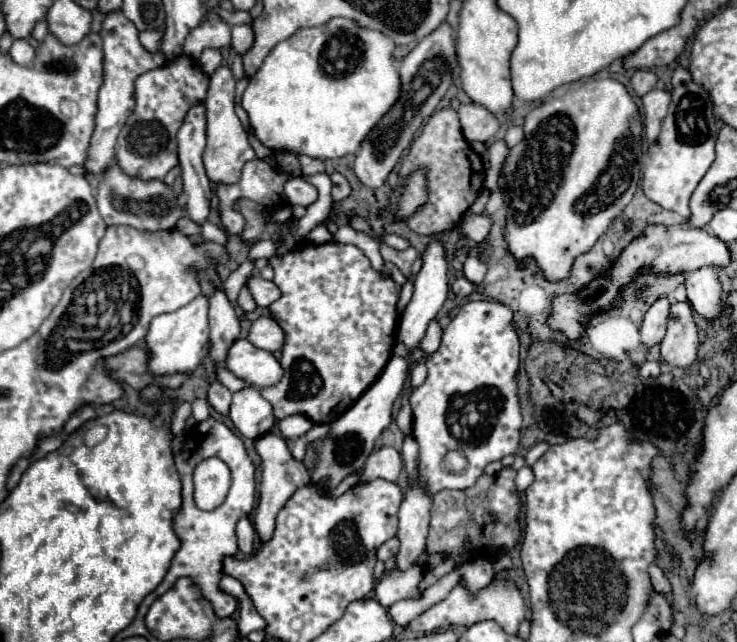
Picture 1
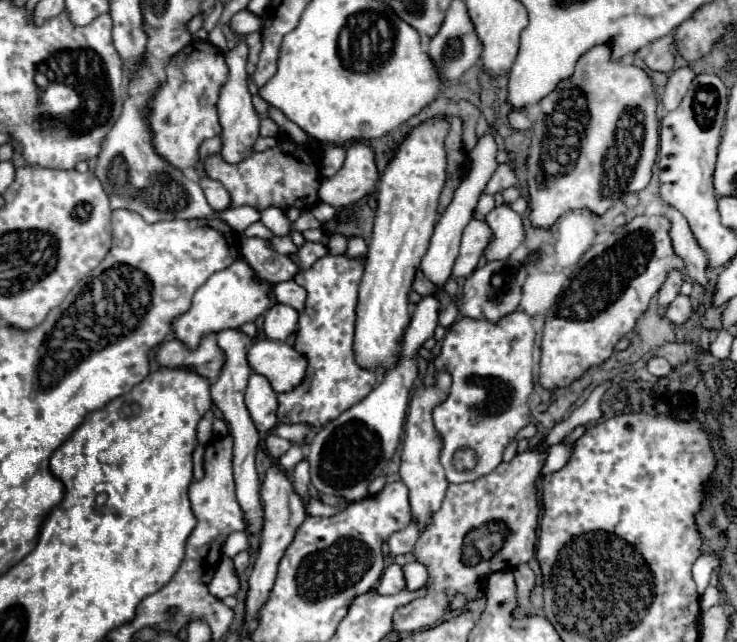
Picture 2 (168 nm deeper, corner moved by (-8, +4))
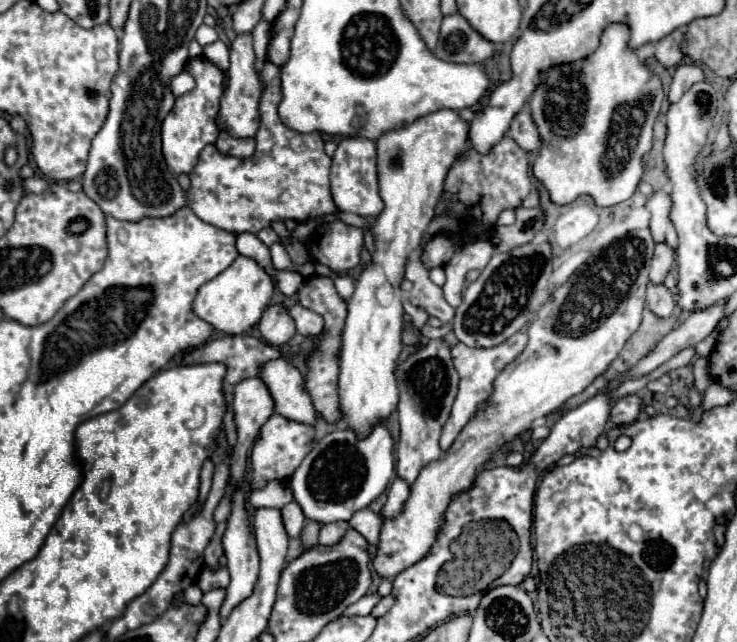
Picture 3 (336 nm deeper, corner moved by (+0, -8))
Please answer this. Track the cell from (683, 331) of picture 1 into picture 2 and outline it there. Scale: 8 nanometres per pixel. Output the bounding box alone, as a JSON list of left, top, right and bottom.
[666,294,694,326]

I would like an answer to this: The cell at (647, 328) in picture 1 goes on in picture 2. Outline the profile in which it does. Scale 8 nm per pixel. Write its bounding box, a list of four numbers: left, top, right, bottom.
[658,270,682,316]

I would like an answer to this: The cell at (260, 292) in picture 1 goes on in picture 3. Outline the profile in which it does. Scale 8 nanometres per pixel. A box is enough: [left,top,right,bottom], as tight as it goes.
[290,304,324,336]

